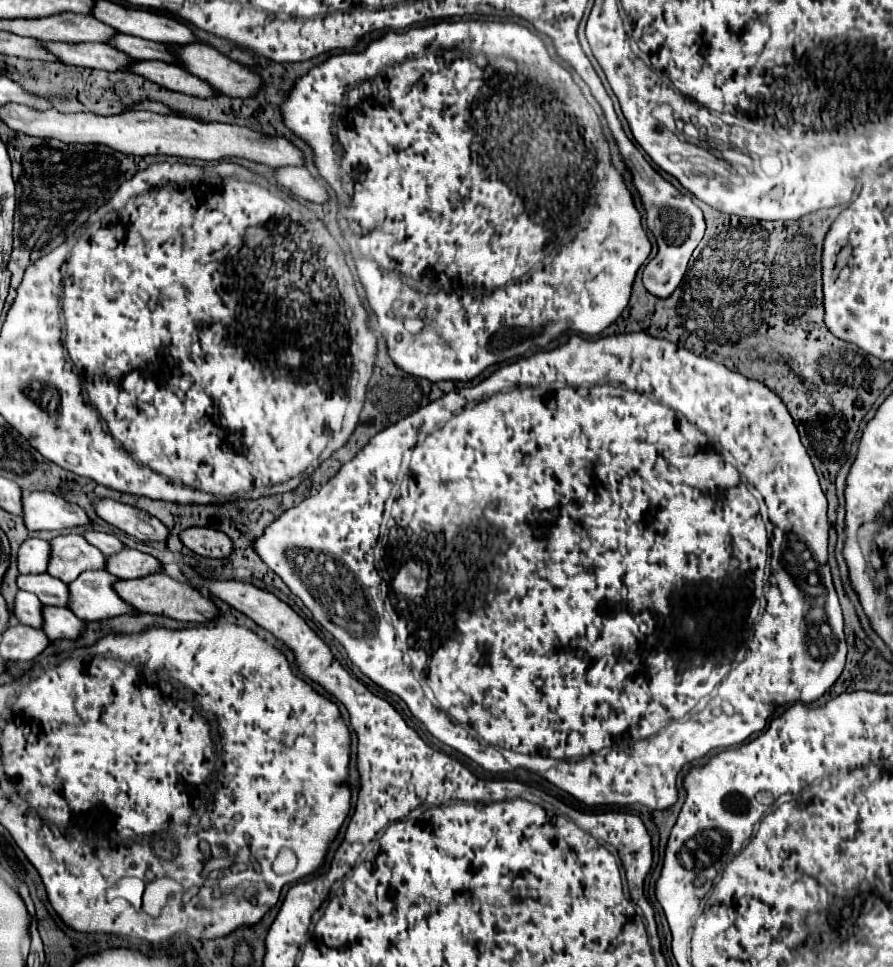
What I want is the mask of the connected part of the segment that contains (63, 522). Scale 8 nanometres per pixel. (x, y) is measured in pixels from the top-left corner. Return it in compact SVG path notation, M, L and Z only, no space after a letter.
M25 492L25 526L29 530L67 530L77 526L91 526L85 510L77 504L65 502L51 492Z

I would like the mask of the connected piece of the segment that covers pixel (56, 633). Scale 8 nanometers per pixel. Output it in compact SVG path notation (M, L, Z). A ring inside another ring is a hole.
M45 606L43 618L43 632L51 640L77 640L87 630L87 622L77 618L69 608Z

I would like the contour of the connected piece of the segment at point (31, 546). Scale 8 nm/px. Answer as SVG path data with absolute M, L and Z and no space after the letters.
M29 538L19 548L19 572L21 574L43 574L49 564L49 542Z

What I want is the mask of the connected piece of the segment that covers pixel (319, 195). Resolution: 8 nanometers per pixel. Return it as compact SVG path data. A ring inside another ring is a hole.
M277 168L277 182L293 196L299 196L303 200L317 204L329 202L327 186L321 180L313 178L305 168Z

